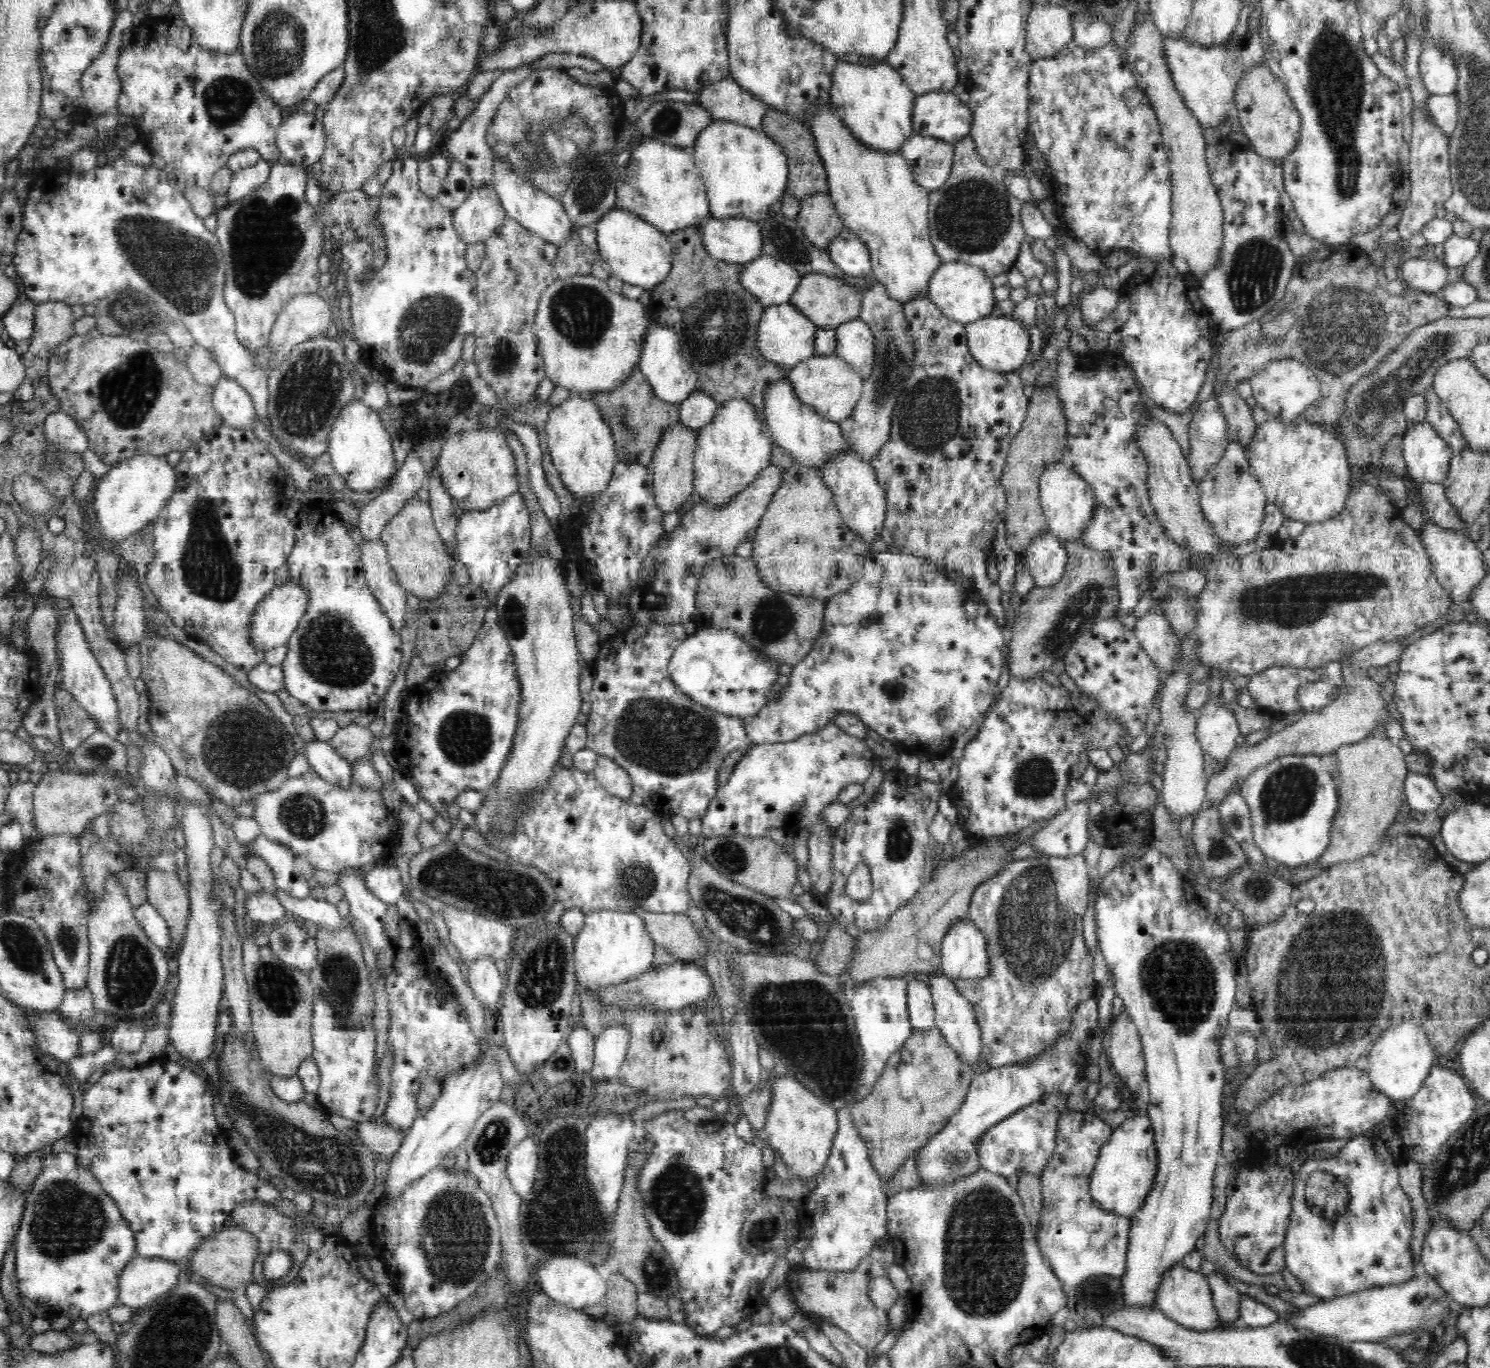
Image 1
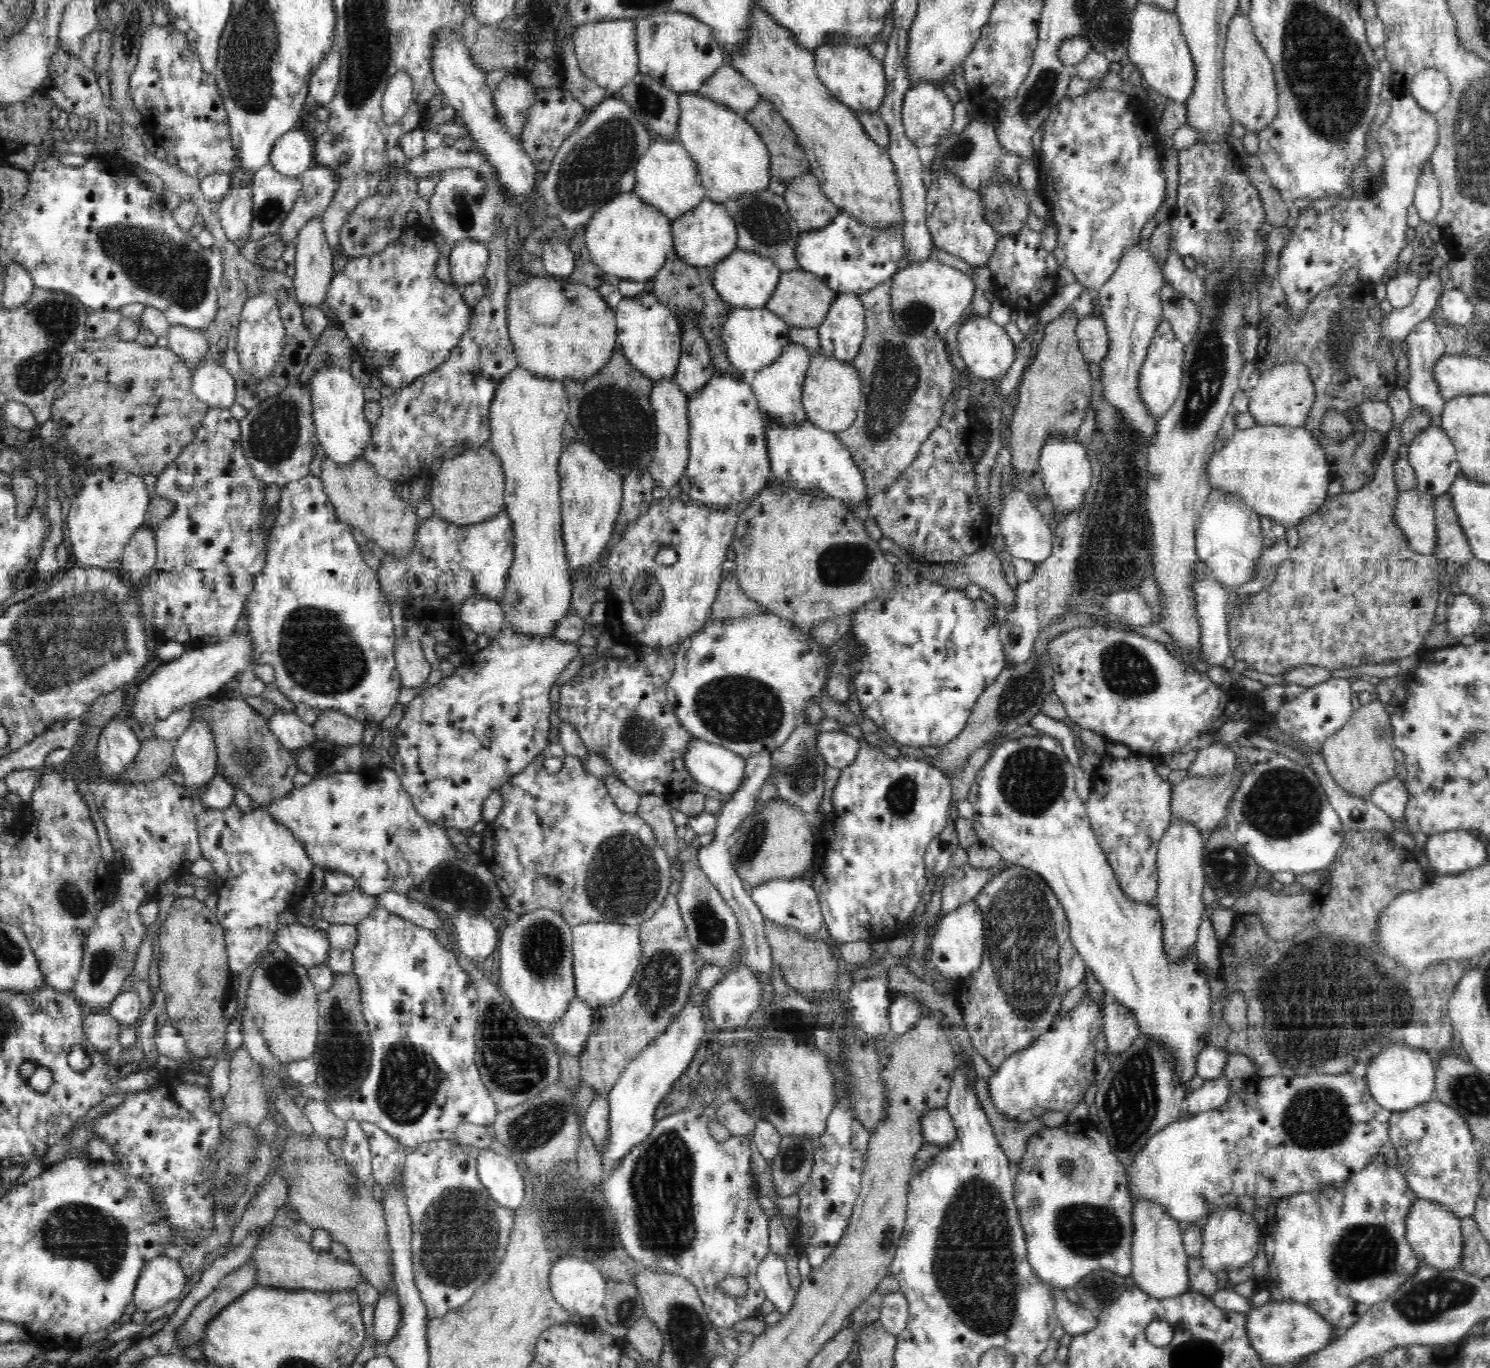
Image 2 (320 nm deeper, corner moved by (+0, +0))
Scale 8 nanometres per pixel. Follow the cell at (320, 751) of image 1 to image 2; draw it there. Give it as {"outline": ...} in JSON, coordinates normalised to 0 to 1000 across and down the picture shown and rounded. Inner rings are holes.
{"outline":[[[187,518],[181,526],[180,529],[183,537],[195,550],[209,544],[213,539],[210,530],[204,528],[198,521]]]}

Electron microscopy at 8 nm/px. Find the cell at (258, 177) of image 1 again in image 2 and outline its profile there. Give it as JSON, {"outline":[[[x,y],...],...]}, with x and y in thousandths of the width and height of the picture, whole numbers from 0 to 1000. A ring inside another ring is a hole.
{"outline":[[[168,136],[155,137],[147,148],[146,156],[153,175],[161,182],[168,177],[170,159],[169,138]]]}

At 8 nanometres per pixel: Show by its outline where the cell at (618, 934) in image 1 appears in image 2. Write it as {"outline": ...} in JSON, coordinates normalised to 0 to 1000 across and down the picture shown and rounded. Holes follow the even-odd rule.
{"outline":[[[394,674],[384,678],[386,728],[400,738],[415,730],[424,719],[431,700],[429,676]]]}

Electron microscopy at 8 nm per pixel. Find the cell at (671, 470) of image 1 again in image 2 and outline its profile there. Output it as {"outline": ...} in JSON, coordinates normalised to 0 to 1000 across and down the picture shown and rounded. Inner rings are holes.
{"outline":[[[444,277],[438,279],[436,293],[440,303],[441,324],[435,344],[440,352],[440,355],[450,357],[458,349],[462,336],[462,290],[454,278]]]}

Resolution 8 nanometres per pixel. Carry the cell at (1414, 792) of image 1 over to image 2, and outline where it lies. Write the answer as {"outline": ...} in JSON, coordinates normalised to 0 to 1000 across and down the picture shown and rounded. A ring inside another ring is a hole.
{"outline":[[[936,568],[923,575],[919,580],[919,586],[930,594],[933,598],[940,600],[942,596],[944,588],[945,588],[945,577],[942,572]]]}

